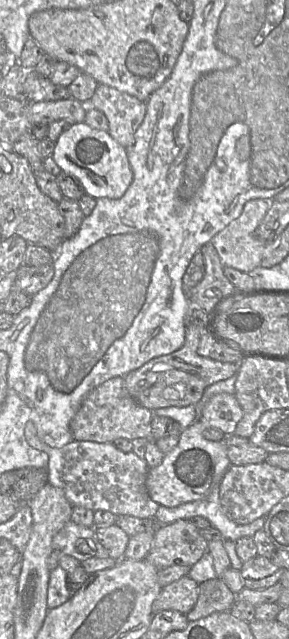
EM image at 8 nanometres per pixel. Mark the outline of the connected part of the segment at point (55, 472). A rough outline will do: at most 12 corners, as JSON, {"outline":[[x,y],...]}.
{"outline":[[113,443],[48,446],[48,483],[73,507],[154,518],[149,467]]}

